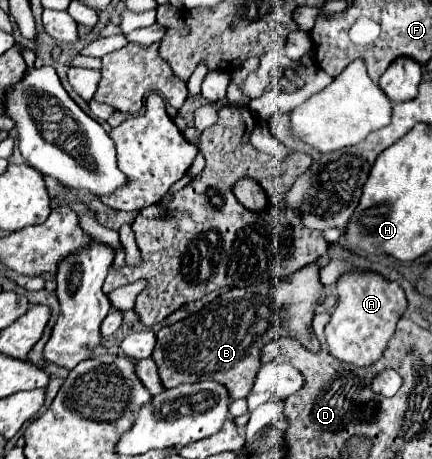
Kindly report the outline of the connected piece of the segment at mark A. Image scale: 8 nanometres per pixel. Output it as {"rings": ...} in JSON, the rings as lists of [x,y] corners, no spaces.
{"rings":[[[370,271],[342,275],[338,279],[338,305],[324,329],[330,355],[350,365],[368,367],[376,363],[382,357],[388,339],[394,335],[396,323],[406,307],[406,293],[398,283],[390,283],[382,275]]]}

